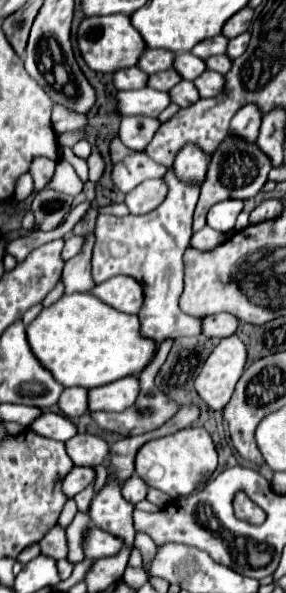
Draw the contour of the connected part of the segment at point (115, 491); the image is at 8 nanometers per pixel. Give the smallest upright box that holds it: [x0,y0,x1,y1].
[88,480,136,544]

